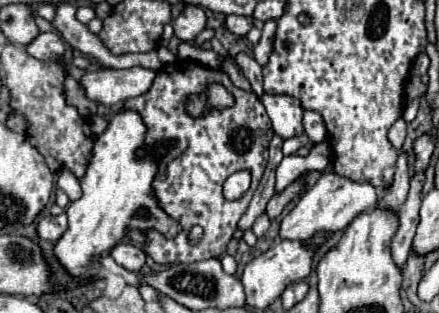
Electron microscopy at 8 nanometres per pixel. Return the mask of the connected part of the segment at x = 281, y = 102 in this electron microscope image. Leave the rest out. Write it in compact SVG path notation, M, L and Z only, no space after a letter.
M263 92L263 96L259 98L267 110L267 116L277 136L285 140L285 138L303 134L303 128L301 128L303 108L297 98L287 94L267 94L267 92Z

